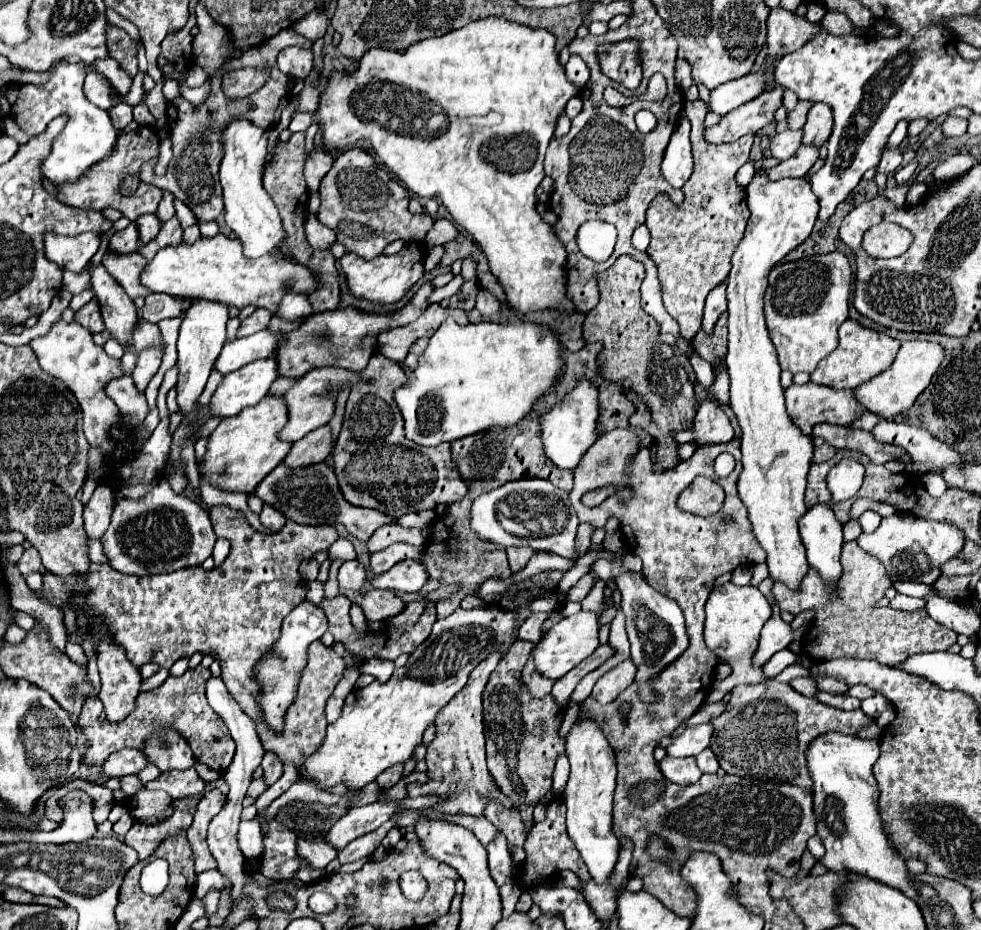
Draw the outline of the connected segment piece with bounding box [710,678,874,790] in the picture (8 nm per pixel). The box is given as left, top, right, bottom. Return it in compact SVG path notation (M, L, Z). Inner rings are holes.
M768 678L766 682L746 684L732 690L728 710L712 720L714 736L710 742L720 766L728 774L740 778L764 780L774 784L792 784L812 790L810 772L806 766L806 750L810 742L826 732L858 734L868 728L874 720L862 710L838 710L830 708L816 698L806 698L798 694L790 684ZM756 702L776 702L776 704L756 704Z

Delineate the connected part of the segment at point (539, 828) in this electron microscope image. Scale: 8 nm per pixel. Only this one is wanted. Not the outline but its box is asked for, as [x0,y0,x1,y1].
[524,804,590,888]

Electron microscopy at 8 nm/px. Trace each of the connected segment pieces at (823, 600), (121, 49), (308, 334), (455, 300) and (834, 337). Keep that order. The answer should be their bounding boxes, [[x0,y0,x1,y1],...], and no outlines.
[[772,542,956,668],[108,26,138,78],[274,282,434,378],[442,280,480,312],[764,252,852,372]]

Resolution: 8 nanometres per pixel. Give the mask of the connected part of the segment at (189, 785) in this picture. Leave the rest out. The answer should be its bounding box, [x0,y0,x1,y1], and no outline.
[146,768,208,800]

